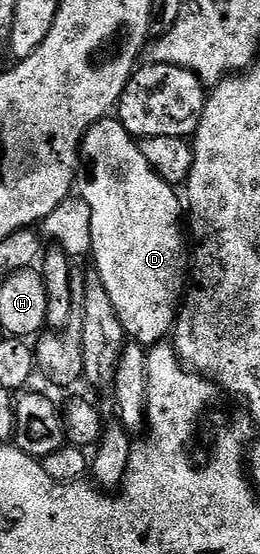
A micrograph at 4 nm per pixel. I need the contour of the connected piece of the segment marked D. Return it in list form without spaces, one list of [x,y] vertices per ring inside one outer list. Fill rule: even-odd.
[[[112,116],[90,126],[80,141],[74,190],[90,206],[90,258],[94,260],[95,273],[110,296],[125,335],[143,346],[161,343],[175,323],[180,300],[180,288],[176,284],[180,270],[186,266],[181,195],[179,198],[172,185],[156,175],[150,164],[146,164],[146,156],[141,152],[137,139],[119,126]]]

